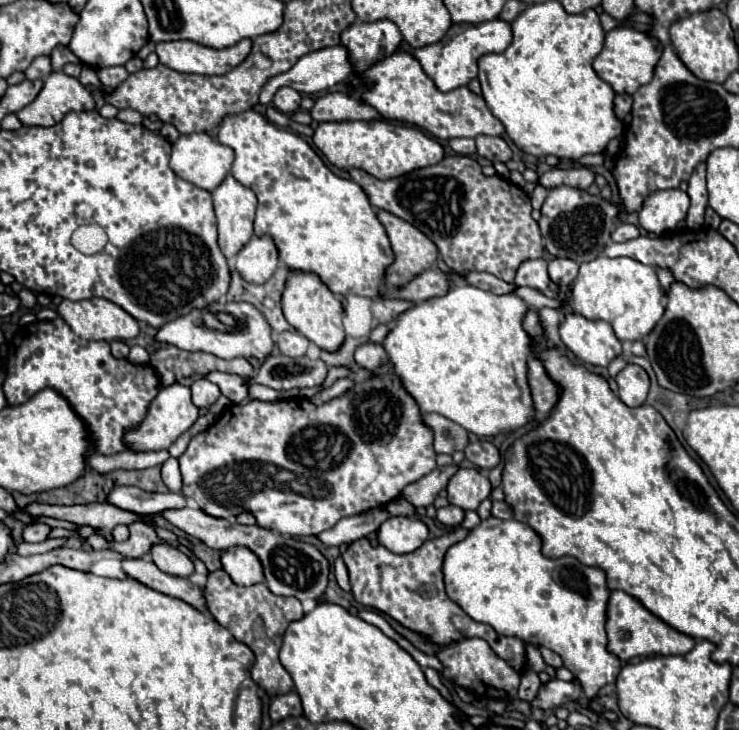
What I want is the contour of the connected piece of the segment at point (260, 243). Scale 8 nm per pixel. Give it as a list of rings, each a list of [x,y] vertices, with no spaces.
[[[253,235],[251,241],[237,253],[235,269],[247,283],[265,283],[277,269],[279,257],[271,237]]]

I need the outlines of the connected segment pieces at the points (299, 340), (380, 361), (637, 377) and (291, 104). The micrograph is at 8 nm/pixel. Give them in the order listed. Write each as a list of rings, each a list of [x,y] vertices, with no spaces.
[[[283,331],[283,333],[277,337],[277,347],[279,347],[281,353],[287,355],[287,357],[303,357],[303,355],[307,353],[309,341],[307,341],[301,333]]]
[[[365,343],[365,345],[361,345],[355,351],[355,361],[357,361],[359,367],[369,369],[369,371],[375,371],[381,365],[387,365],[389,363],[389,357],[387,357],[387,353],[385,353],[385,349],[381,345]]]
[[[627,365],[623,371],[617,373],[615,381],[619,385],[619,399],[625,405],[637,407],[645,403],[647,391],[649,391],[649,377],[643,367]]]
[[[279,87],[275,97],[273,97],[273,105],[285,115],[297,111],[299,103],[301,103],[301,95],[295,89],[291,89],[291,87]]]

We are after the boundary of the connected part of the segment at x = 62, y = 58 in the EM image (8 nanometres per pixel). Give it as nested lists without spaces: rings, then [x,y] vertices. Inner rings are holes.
[[[55,47],[53,53],[51,53],[51,61],[53,61],[53,69],[55,71],[61,71],[61,67],[65,63],[79,63],[80,60],[69,51],[69,47]]]

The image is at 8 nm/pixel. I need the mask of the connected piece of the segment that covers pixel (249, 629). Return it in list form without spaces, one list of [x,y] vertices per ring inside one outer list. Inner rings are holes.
[[[223,569],[213,571],[209,575],[203,595],[207,599],[207,609],[215,617],[215,621],[219,625],[223,625],[225,629],[229,629],[237,641],[245,643],[255,653],[257,661],[251,669],[253,681],[259,687],[263,687],[269,697],[277,697],[277,695],[293,691],[293,679],[287,673],[287,669],[279,663],[279,649],[283,643],[285,627],[289,627],[289,623],[293,623],[293,621],[301,619],[301,615],[305,615],[301,601],[293,599],[293,597],[273,595],[265,587],[265,583],[257,583],[257,585],[249,585],[249,587],[235,585]]]

